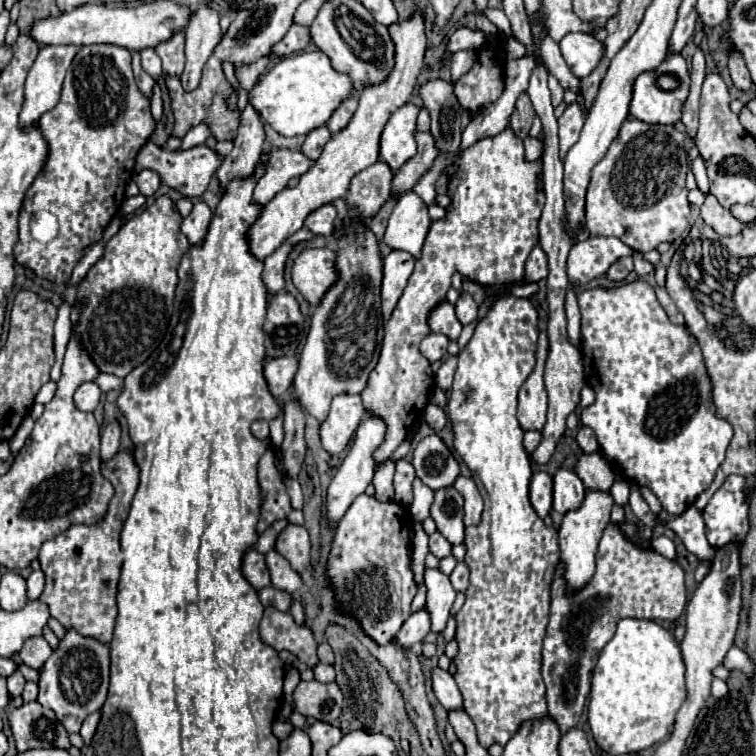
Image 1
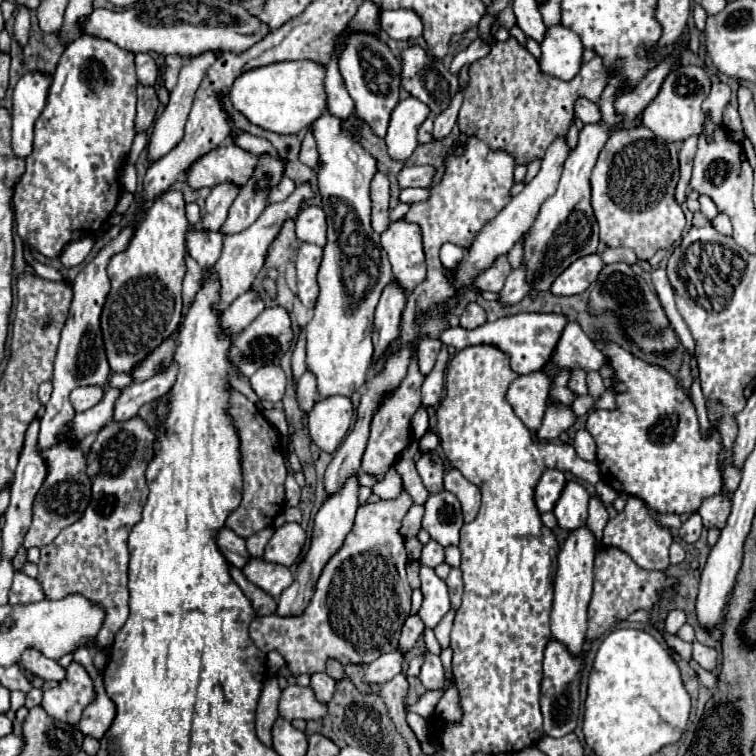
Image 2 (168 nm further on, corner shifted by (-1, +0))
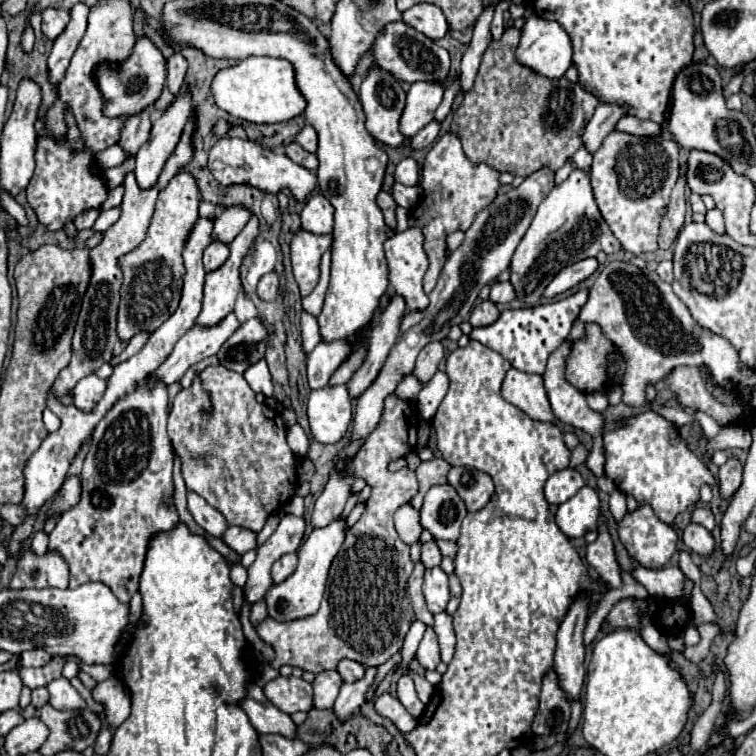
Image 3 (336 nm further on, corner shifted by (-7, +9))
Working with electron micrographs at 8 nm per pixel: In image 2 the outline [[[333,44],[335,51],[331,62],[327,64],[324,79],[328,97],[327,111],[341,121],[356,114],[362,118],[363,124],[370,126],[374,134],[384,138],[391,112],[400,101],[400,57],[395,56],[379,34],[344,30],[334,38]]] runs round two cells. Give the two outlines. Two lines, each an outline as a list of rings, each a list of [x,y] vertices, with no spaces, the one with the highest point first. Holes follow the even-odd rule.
[[[344,30],[334,38],[333,44],[338,51],[339,73],[355,105],[355,114],[362,118],[363,124],[370,126],[374,134],[384,138],[391,112],[400,101],[400,57],[395,56],[379,34]]]
[[[333,51],[331,62],[327,64],[325,74],[324,85],[328,97],[327,111],[331,116],[344,121],[355,114],[355,105],[339,73],[338,51]]]

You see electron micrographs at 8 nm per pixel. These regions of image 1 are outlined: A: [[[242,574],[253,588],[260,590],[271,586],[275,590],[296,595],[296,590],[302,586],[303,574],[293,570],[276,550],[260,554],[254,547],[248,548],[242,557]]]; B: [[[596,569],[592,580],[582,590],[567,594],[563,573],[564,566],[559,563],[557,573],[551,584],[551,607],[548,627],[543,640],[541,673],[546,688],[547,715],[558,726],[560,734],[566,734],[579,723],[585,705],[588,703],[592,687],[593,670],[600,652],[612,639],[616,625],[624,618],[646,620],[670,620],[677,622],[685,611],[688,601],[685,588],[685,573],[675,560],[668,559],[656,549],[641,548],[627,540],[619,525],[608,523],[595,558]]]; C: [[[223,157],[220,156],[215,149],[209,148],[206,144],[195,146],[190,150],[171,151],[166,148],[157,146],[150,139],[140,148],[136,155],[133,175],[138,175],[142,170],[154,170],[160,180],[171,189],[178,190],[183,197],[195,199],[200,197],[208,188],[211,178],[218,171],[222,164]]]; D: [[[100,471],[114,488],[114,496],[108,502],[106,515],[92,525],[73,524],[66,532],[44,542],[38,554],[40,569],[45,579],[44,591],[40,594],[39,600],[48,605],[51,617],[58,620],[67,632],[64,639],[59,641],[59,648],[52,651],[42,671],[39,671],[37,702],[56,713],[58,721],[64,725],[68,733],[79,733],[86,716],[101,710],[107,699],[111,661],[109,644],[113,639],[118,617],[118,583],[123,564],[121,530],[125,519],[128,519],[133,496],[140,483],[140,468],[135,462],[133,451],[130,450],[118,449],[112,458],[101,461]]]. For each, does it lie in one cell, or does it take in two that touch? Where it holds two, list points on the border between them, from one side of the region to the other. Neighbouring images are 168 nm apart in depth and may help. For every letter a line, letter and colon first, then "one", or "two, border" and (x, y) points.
A: two, border (265, 555), (266, 571), (269, 574), (271, 584)
B: one
C: one
D: two, border (66, 630), (73, 629), (83, 636), (93, 637), (102, 644), (108, 645)

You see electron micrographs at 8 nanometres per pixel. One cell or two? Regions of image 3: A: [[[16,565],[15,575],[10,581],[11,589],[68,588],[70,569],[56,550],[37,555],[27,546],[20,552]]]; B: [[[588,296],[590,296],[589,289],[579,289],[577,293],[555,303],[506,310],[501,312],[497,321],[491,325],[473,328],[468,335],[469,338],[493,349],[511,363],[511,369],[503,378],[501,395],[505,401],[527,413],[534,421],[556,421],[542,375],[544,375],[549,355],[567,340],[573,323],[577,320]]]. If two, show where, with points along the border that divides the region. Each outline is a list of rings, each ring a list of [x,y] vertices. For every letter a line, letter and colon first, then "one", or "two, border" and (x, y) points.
A: one
B: two, border (512, 366), (524, 372), (533, 372), (541, 375)

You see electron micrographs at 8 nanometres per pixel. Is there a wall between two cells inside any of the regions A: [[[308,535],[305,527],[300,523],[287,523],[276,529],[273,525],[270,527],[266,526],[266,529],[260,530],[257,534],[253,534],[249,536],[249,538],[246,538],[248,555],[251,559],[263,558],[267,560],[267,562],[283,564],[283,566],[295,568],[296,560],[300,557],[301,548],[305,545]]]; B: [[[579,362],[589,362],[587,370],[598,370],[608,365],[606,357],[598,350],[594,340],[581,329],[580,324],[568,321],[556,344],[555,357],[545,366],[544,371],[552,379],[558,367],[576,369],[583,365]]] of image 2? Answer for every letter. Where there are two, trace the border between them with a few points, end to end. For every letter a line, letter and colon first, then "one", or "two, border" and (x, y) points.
A: two, border (276, 529), (266, 543), (262, 557)
B: one

